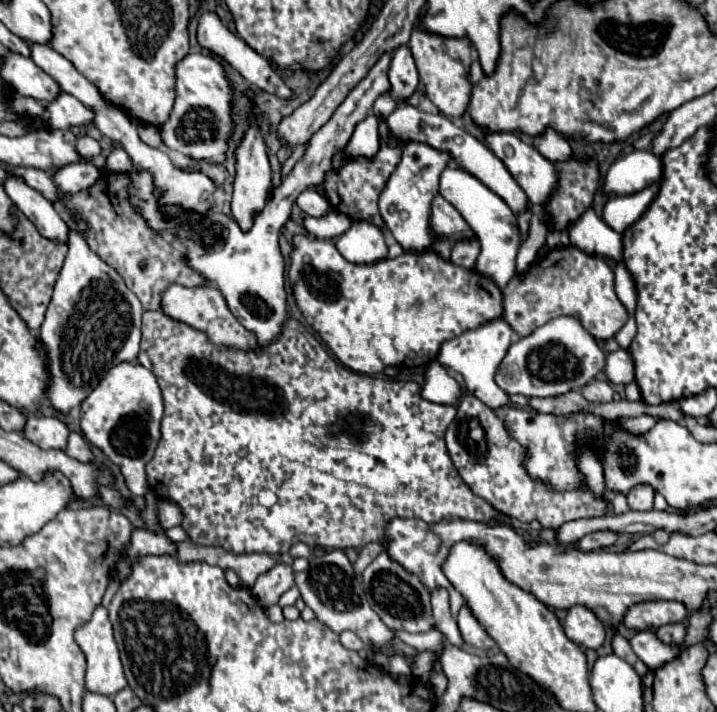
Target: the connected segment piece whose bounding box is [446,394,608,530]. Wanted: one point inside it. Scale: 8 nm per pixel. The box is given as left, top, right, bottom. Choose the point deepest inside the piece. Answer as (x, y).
(490, 460)

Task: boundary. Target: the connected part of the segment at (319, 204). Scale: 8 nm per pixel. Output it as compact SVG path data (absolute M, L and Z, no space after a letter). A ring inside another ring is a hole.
M306 190L298 196L296 204L300 206L300 210L308 216L314 216L314 218L320 218L320 216L326 216L330 212L330 204L328 200L316 192L316 190Z

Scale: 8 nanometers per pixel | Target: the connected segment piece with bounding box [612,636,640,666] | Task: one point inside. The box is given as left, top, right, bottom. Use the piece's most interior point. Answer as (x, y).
(621, 646)

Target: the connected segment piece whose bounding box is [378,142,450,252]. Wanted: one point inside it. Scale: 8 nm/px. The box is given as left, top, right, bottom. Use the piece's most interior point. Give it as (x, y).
(405, 202)

